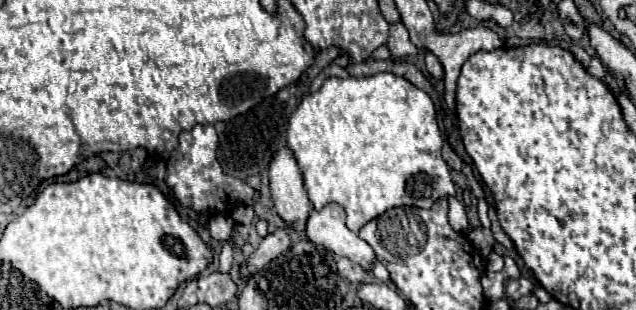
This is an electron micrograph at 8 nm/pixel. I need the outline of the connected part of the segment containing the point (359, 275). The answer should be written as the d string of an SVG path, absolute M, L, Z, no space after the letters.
M339 258L337 260L337 270L339 270L339 274L343 278L347 278L353 284L361 284L363 278L365 278L365 274L367 274L363 268L359 268L359 264L355 264L355 262L347 260L347 258Z

